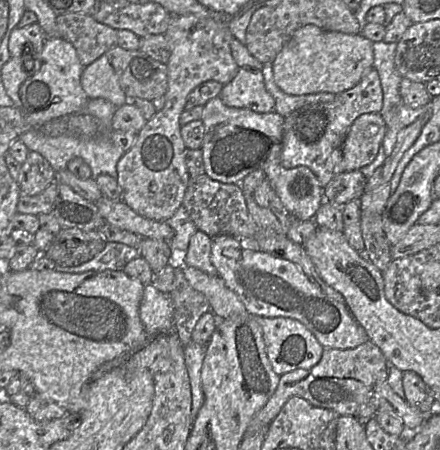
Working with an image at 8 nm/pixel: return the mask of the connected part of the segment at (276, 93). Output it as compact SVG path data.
M264 65L262 73L266 89L275 99L274 112L278 113L282 117L286 117L293 111L308 104L330 102L336 96L336 94L328 92L298 96L289 95L282 92L274 83L270 65Z

